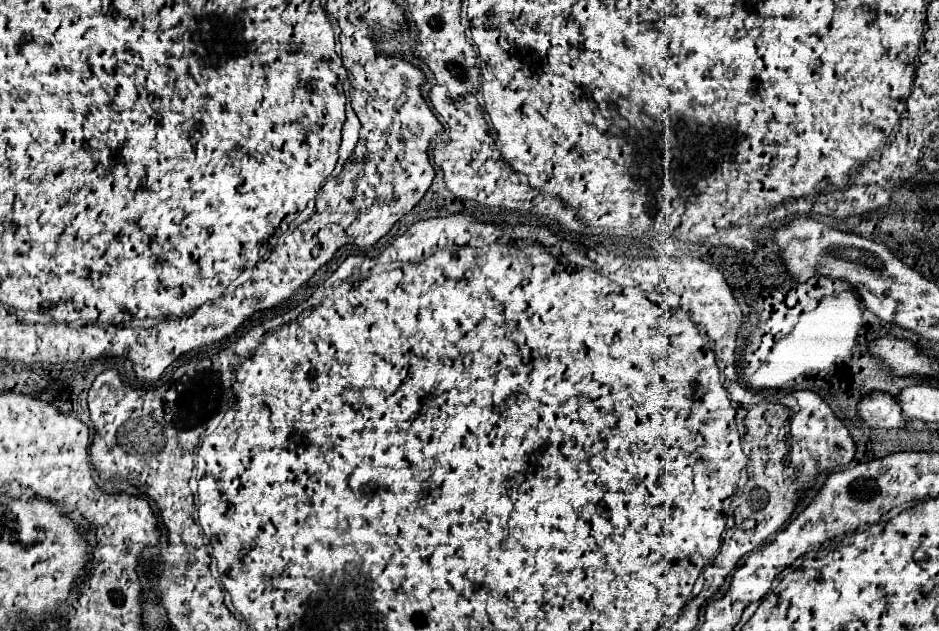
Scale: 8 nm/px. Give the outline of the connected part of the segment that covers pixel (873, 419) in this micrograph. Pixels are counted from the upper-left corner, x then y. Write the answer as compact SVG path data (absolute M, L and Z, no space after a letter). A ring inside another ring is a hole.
M874 392L860 400L860 416L868 422L870 428L902 428L908 420L902 414L902 408L886 392Z

